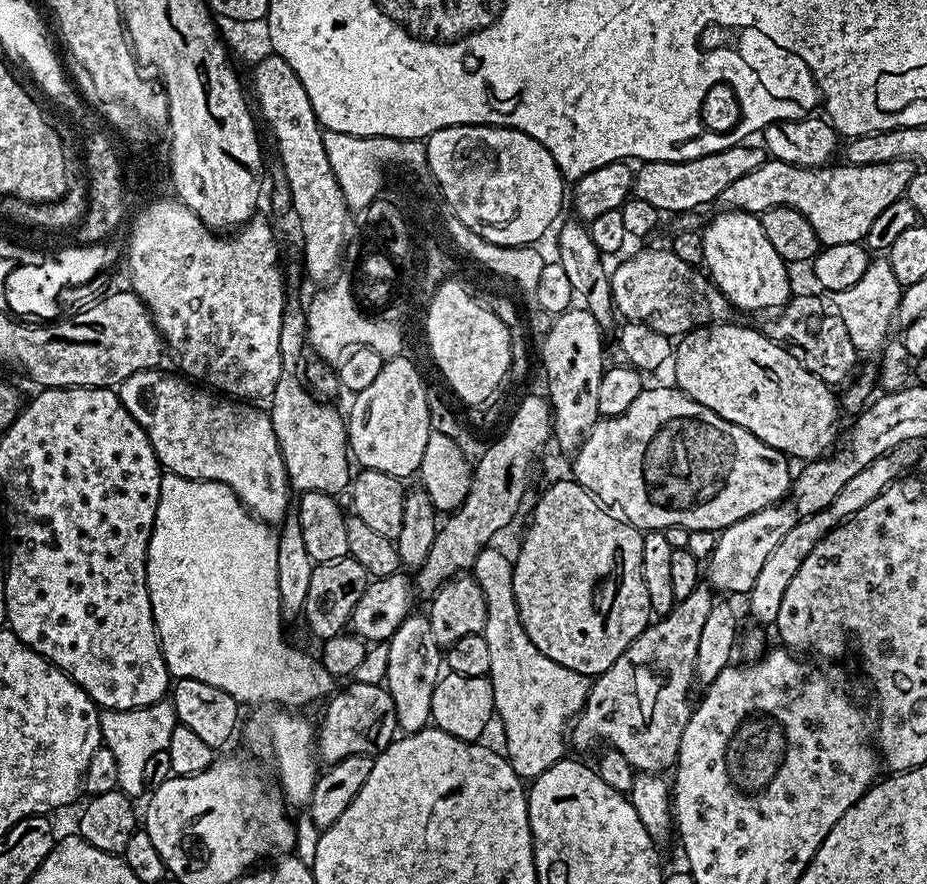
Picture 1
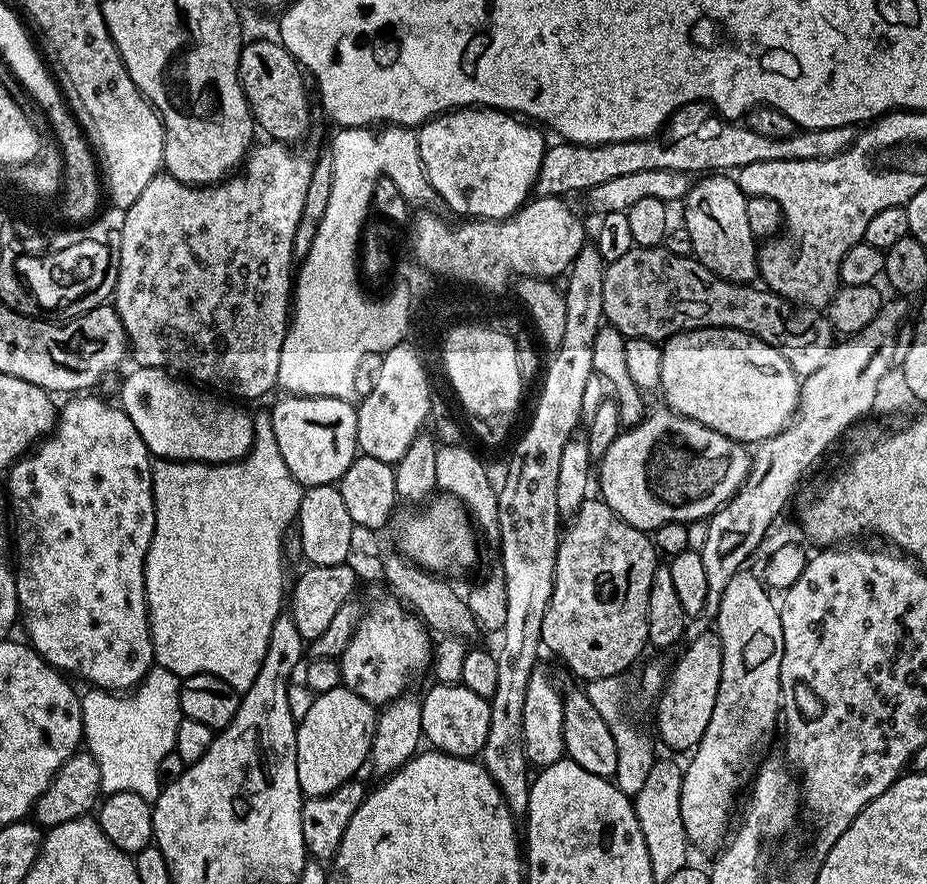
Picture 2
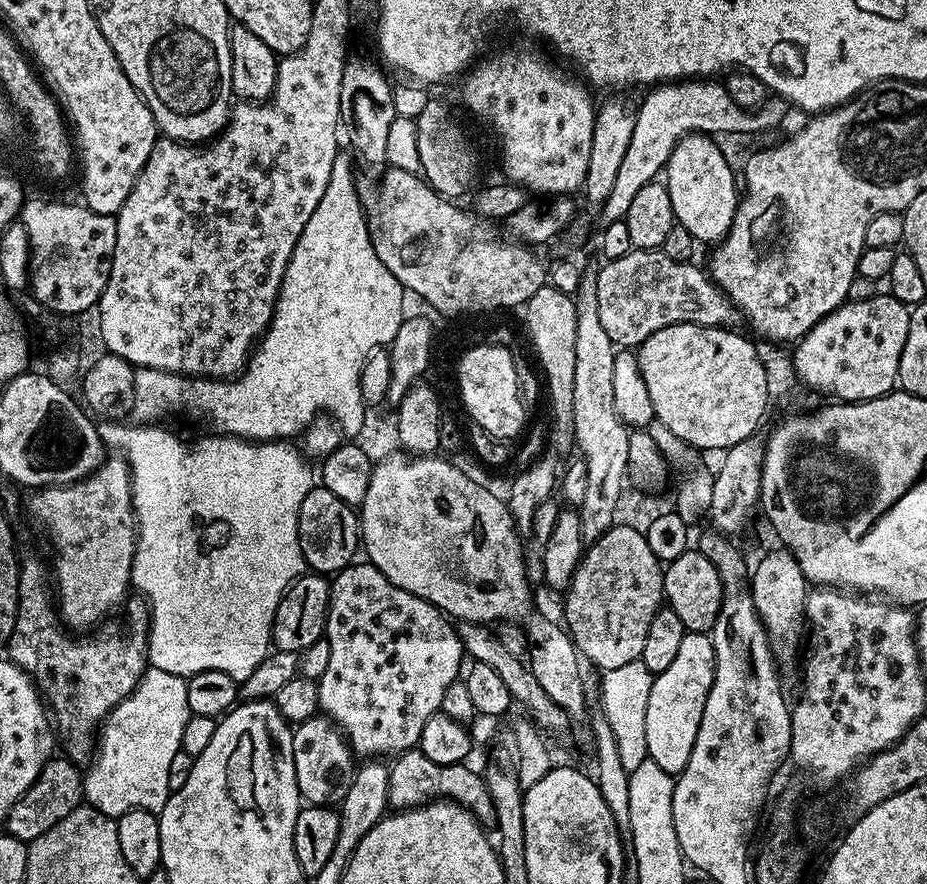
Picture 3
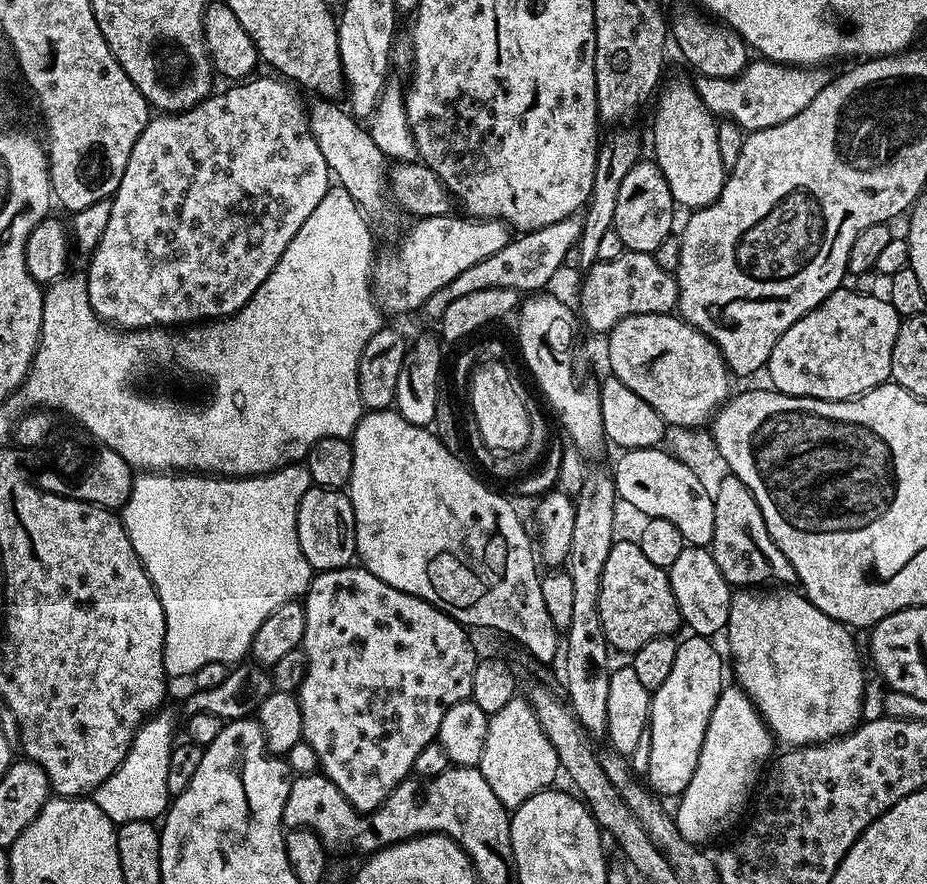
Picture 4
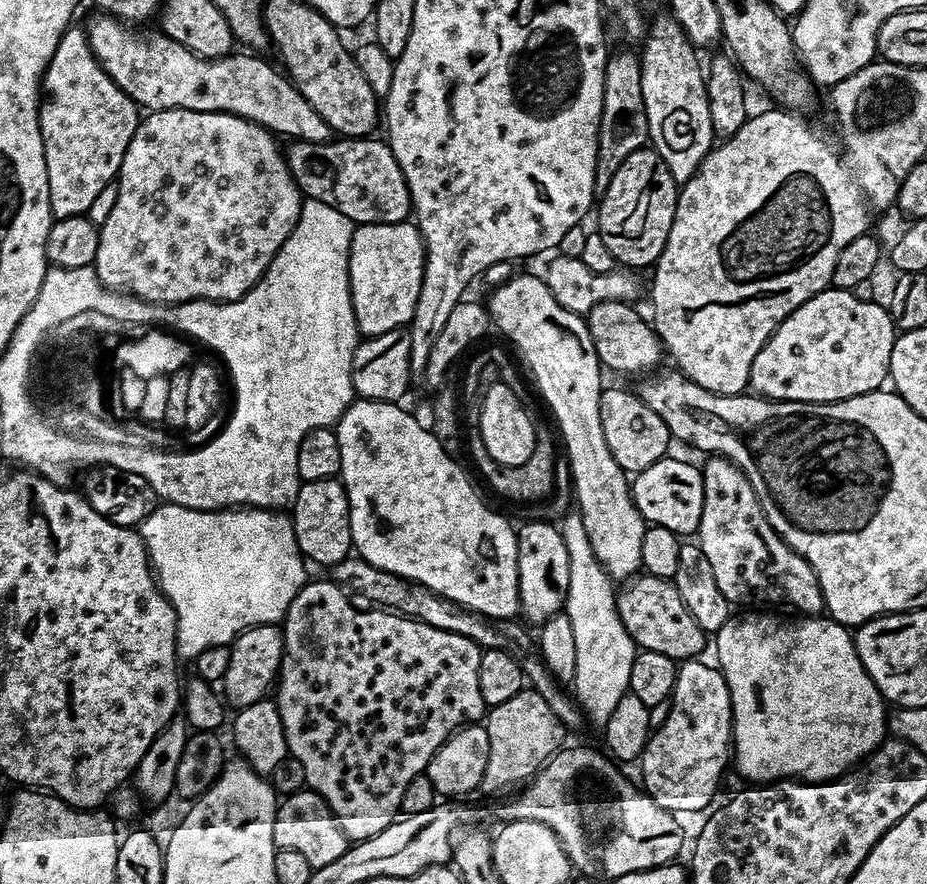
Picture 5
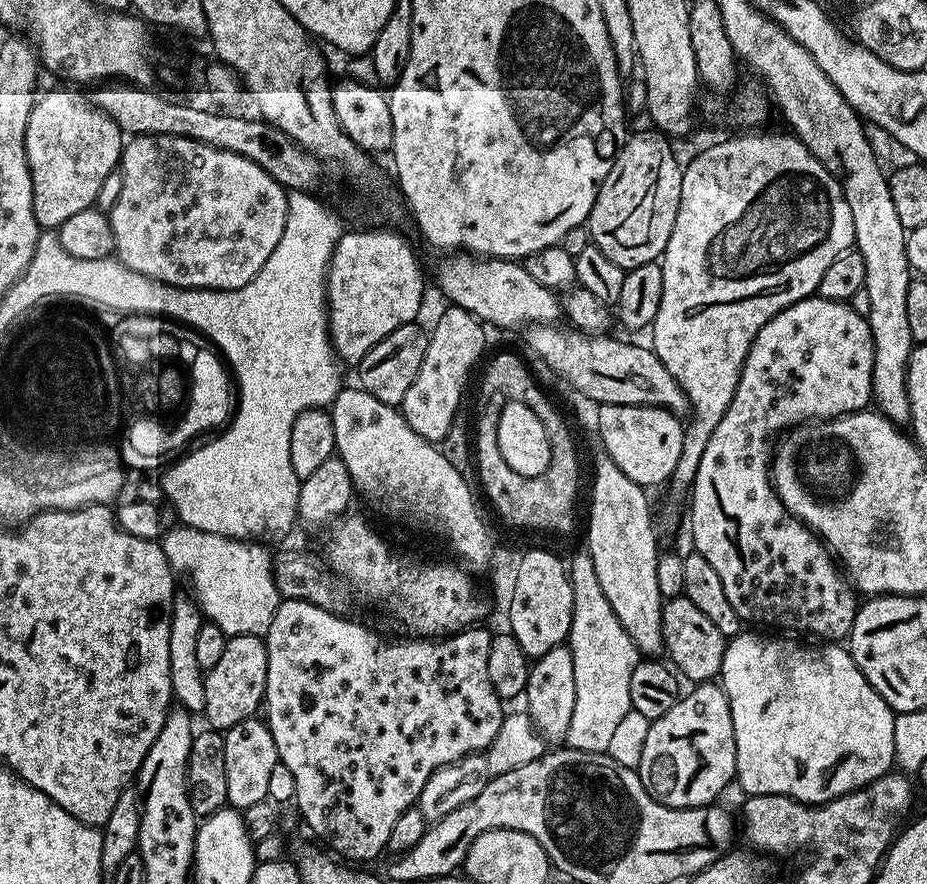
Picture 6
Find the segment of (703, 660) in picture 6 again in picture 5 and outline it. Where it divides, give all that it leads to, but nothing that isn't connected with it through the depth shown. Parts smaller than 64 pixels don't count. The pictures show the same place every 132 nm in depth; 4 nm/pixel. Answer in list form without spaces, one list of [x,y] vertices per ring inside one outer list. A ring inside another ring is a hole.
[[[649,574],[637,575],[631,583],[619,589],[616,606],[622,624],[637,649],[654,654],[666,654],[666,658],[677,662],[701,655],[700,651],[704,648],[706,634],[702,626],[694,622],[694,614],[686,610],[686,602],[682,602],[675,583],[671,579]]]

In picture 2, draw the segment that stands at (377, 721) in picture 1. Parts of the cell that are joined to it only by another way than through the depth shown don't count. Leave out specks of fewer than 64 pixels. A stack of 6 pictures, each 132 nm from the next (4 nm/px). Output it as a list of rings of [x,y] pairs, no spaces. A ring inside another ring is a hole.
[[[346,687],[326,690],[311,697],[312,705],[299,717],[296,726],[298,786],[305,797],[325,796],[347,780],[361,775],[360,767],[369,763],[378,715],[377,705],[366,702]]]

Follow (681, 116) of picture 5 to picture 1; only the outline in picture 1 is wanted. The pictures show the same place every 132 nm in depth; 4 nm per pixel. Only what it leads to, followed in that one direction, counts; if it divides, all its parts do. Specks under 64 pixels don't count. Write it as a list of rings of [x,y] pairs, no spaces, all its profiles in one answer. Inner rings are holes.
[[[735,210],[736,212],[720,212],[705,228],[702,228],[702,250],[704,251],[703,267],[713,284],[733,309],[744,312],[764,312],[767,308],[779,310],[792,299],[794,289],[792,280],[788,277],[789,265],[774,250],[773,243],[766,238],[759,215],[747,210]]]

